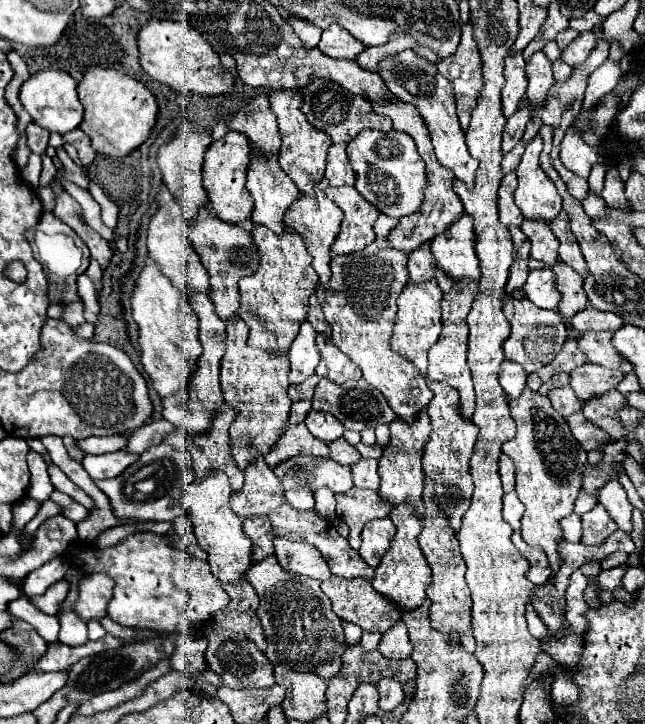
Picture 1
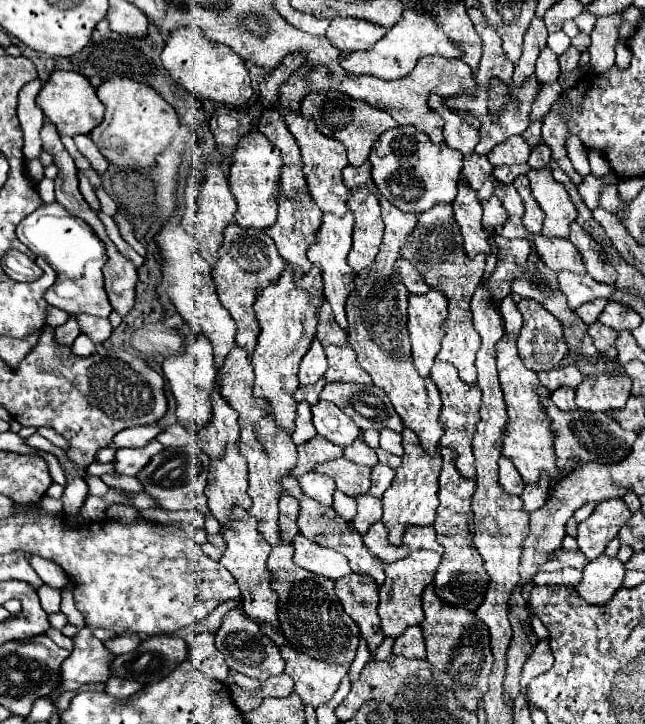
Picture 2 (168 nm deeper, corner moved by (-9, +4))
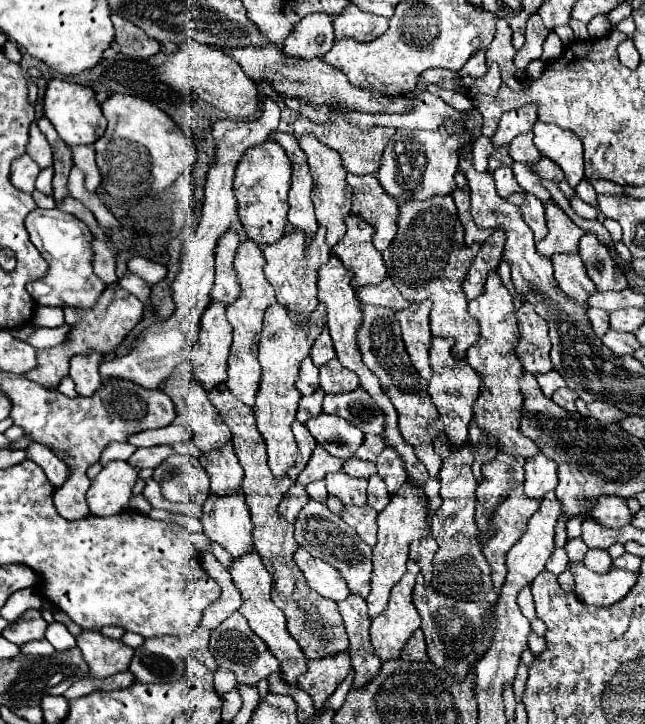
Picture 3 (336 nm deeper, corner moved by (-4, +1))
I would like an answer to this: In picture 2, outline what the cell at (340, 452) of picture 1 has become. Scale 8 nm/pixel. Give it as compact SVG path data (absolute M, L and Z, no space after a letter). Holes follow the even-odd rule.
M357 439L351 447L345 447L343 457L357 463L357 465L365 465L365 467L375 467L377 465L375 451L371 447L367 447L361 439Z

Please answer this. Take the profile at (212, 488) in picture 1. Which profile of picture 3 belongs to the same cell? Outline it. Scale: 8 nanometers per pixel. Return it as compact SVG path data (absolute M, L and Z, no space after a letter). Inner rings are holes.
M252 548L250 554L244 554L242 558L234 558L232 566L230 566L230 574L232 574L232 580L234 580L236 588L242 594L240 614L248 620L252 632L256 636L260 636L266 642L266 646L270 648L270 652L280 660L280 664L282 664L282 678L286 682L290 682L290 684L296 684L294 678L298 678L298 674L302 674L306 670L306 658L304 658L300 646L288 634L288 630L286 630L286 618L284 618L282 610L270 600L272 578L270 578L270 572L264 568L260 554Z

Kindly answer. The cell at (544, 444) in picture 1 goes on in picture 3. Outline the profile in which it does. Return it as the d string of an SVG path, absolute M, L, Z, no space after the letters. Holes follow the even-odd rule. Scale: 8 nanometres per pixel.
M496 272L488 276L486 292L480 298L474 298L468 302L468 312L478 320L480 324L480 340L468 348L470 366L478 370L484 376L480 396L474 402L474 422L496 436L498 446L506 454L518 454L522 458L532 458L534 454L540 454L536 442L530 442L520 432L520 420L522 420L522 394L520 394L520 378L524 374L524 368L520 360L514 354L514 348L518 346L518 324L516 324L516 310L512 304L512 294L502 286L502 280Z

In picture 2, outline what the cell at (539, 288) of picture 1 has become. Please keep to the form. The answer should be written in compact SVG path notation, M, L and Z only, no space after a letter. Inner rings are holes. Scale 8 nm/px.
M561 271L557 273L557 279L559 279L561 291L567 295L571 307L575 309L593 299L607 299L607 301L615 299L613 297L615 287L597 283L591 275L571 275L569 271Z

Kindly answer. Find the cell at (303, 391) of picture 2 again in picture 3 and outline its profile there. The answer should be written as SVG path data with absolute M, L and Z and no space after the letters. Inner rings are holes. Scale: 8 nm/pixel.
M318 388L314 394L302 396L302 398L300 398L300 404L298 404L296 418L304 424L308 418L320 414L320 412L322 412L322 398L324 398L324 390L322 390L322 388Z

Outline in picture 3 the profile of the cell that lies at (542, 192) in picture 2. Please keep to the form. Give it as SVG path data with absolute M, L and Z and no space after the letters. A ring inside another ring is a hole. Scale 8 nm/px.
M554 200L542 202L546 210L546 224L548 224L548 234L536 244L536 250L542 256L552 256L558 252L566 254L576 254L578 252L578 240L584 234L564 212L558 208Z

